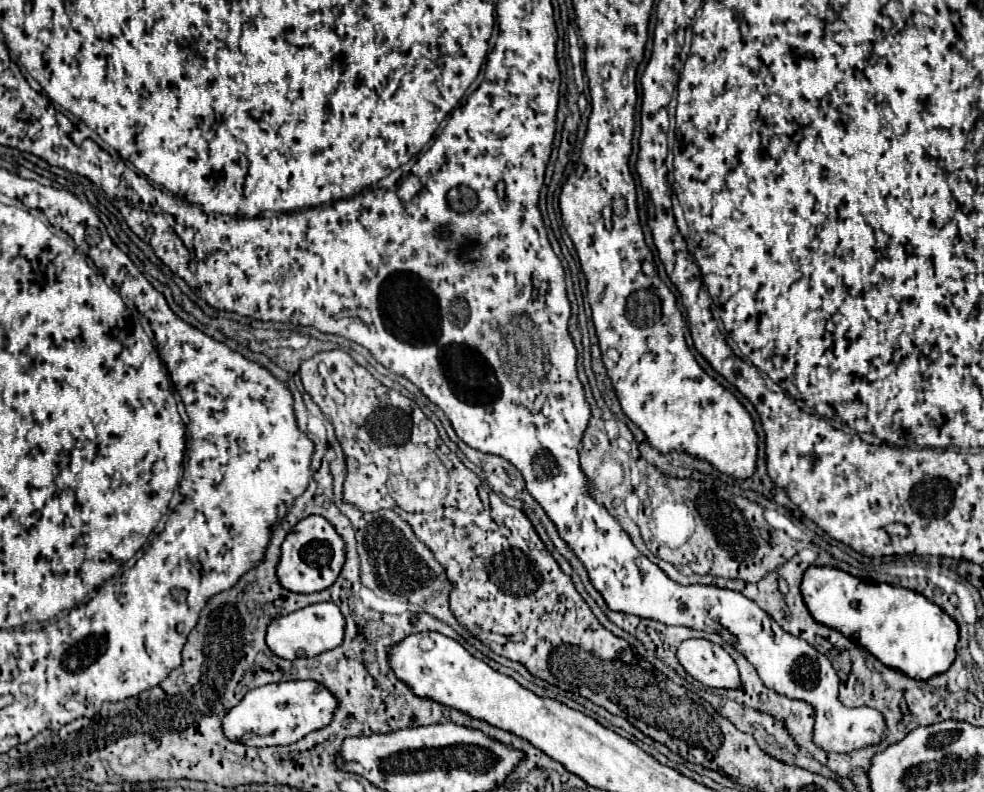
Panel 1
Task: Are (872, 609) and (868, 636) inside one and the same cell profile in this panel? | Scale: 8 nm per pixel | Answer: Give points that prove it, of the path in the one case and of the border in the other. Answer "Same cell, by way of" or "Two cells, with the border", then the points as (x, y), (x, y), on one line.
Same cell, by way of (872, 624)

